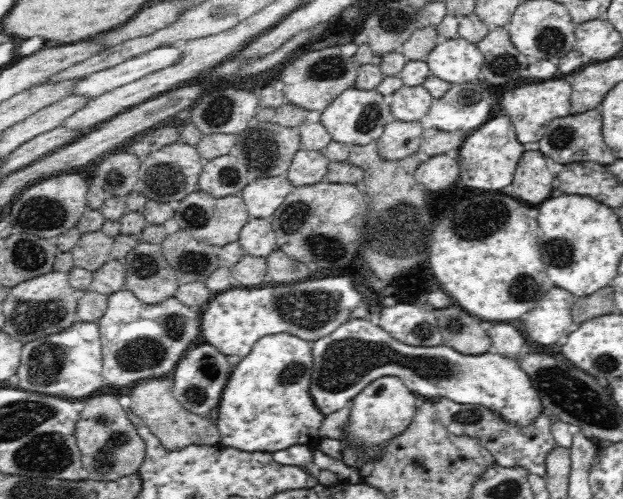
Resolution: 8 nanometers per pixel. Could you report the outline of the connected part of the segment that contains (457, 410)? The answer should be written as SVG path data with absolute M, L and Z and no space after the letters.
M442 397L434 403L434 406L437 409L438 419L449 429L449 432L464 434L480 441L498 465L506 468L524 465L531 474L545 476L547 457L550 452L558 448L558 444L550 432L552 417L546 411L540 411L530 424L518 425L503 417L501 413L481 404L462 404Z

